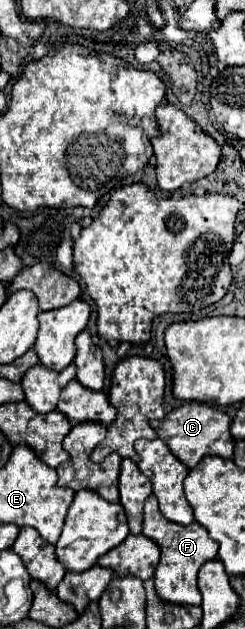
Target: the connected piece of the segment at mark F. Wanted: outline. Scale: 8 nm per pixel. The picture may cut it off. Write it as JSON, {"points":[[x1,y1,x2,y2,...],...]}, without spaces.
{"points":[[154,494,144,504,144,528,142,528,142,534,152,538,162,550,160,564,158,564,156,574,154,574,154,584,156,584,158,596,162,600,170,602,170,604,200,606,202,596,200,596,200,590,196,586,196,576,198,576,198,570,200,570,200,566,204,562,216,558,218,542,214,542,206,534,206,528,200,526,198,522,192,522,190,526,182,526,182,524,166,520,162,516,160,508,158,508,158,500,156,500]]}

